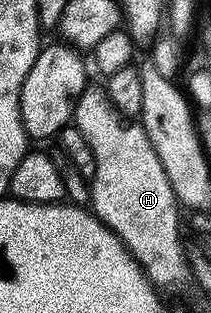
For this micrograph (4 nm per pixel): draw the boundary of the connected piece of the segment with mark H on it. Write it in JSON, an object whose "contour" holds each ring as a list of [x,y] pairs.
{"contour":[[[86,87],[76,102],[72,124],[84,136],[96,159],[96,172],[89,183],[89,205],[99,220],[126,245],[155,287],[162,292],[174,290],[192,278],[192,266],[182,247],[182,230],[178,227],[180,202],[174,197],[143,127],[136,122],[124,122],[103,87]]]}

